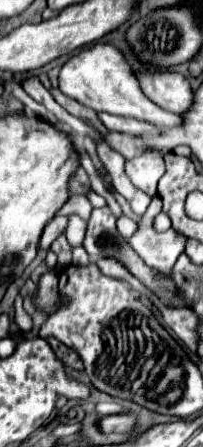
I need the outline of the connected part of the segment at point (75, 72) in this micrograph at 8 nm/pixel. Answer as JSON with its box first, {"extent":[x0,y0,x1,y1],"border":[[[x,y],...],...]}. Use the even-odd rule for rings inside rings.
{"extent":[59,43,181,129],"border":[[[97,43],[93,47],[83,49],[81,53],[73,55],[59,73],[59,89],[67,95],[77,99],[79,103],[83,103],[85,107],[95,109],[97,113],[105,111],[111,115],[121,115],[121,117],[135,117],[135,119],[143,119],[149,123],[155,123],[161,129],[171,129],[175,125],[181,123],[181,115],[169,113],[165,109],[161,109],[159,105],[155,105],[153,101],[149,101],[141,87],[139,81],[135,79],[135,73],[131,71],[129,63],[125,61],[123,53],[119,49],[115,49],[109,43]]]}

